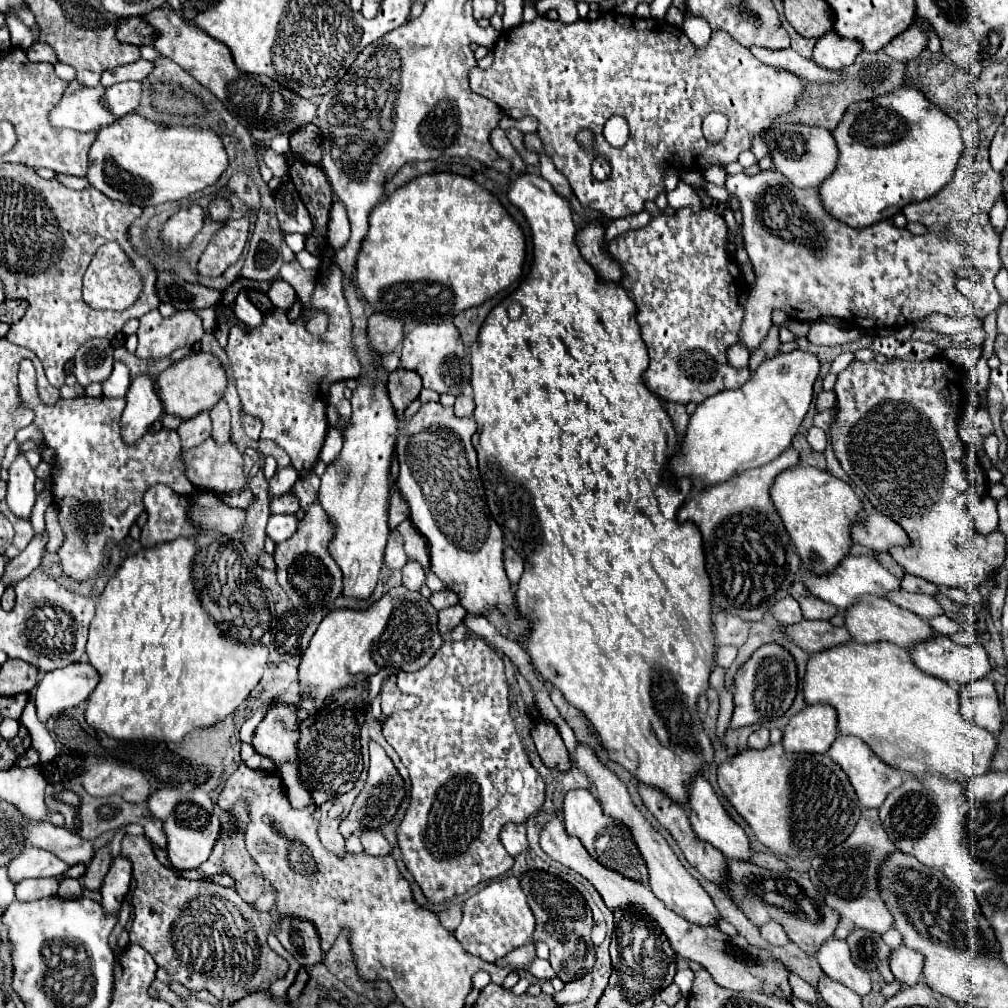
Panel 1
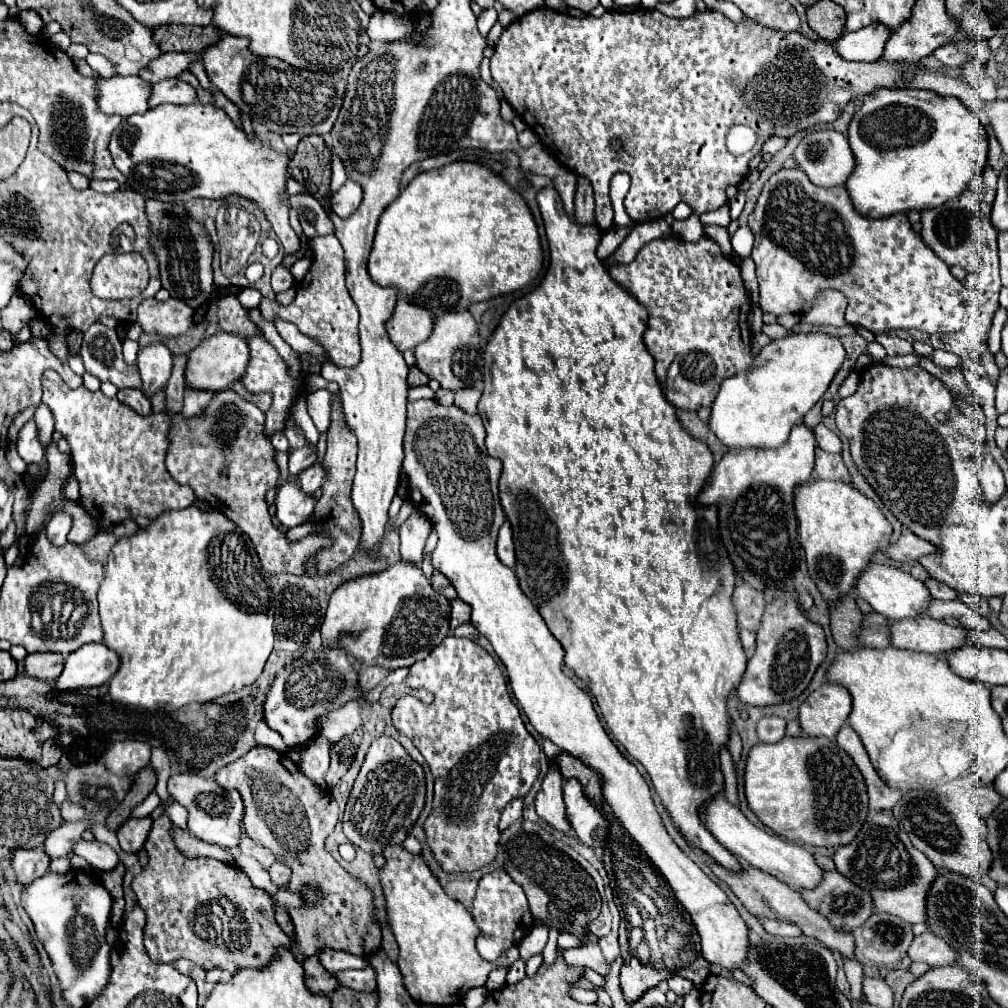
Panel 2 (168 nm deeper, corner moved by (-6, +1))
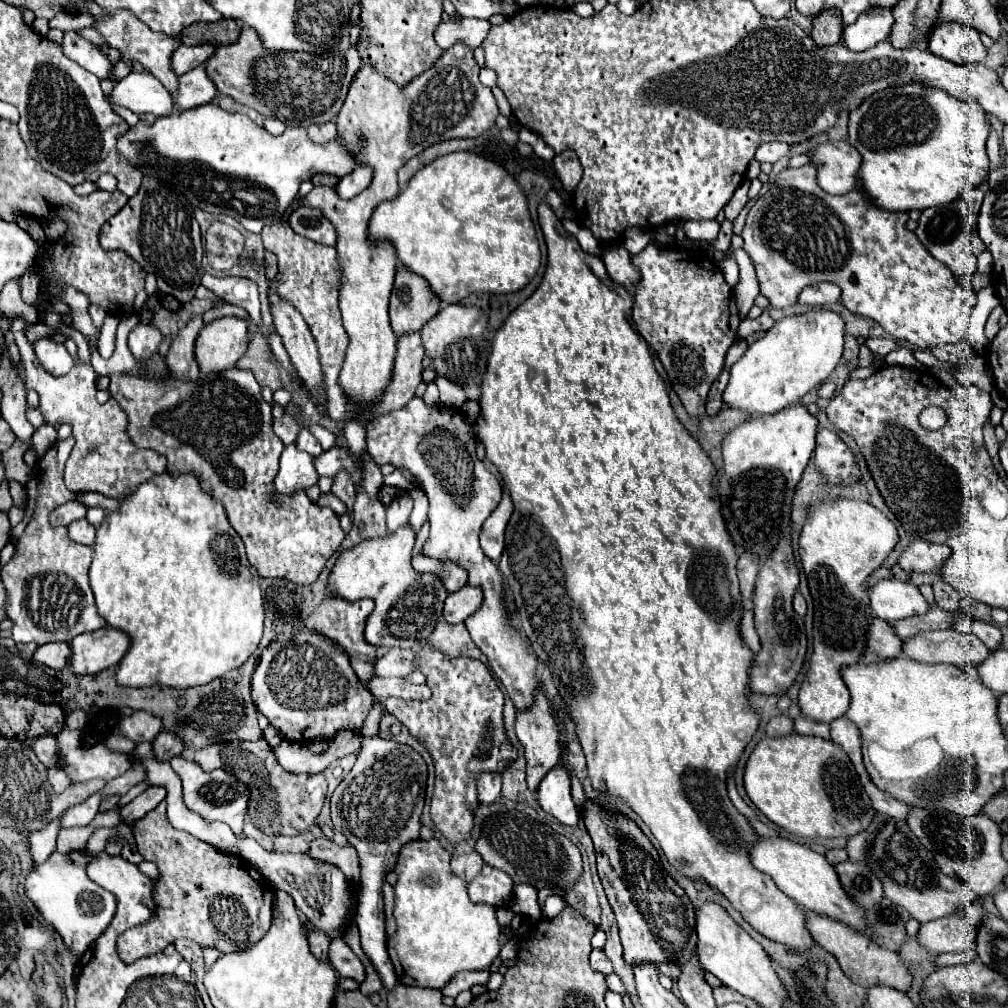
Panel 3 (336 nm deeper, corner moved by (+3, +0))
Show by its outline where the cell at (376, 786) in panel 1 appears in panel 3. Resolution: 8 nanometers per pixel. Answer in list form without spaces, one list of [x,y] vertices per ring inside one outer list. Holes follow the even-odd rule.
[[[364,737],[356,765],[342,779],[332,795],[332,823],[336,831],[342,831],[348,843],[358,851],[362,877],[358,885],[358,911],[356,925],[360,929],[362,951],[378,971],[384,991],[396,985],[394,967],[386,951],[384,933],[384,903],[382,903],[382,881],[384,875],[394,869],[398,851],[404,843],[418,839],[420,813],[424,807],[426,793],[426,763],[408,745],[392,739]]]

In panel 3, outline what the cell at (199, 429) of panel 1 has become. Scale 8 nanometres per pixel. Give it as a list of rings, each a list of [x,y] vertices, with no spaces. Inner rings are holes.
[[[194,317],[172,341],[172,347],[166,357],[166,367],[172,379],[194,381],[200,377],[200,369],[194,361],[194,341],[202,329],[202,317]]]

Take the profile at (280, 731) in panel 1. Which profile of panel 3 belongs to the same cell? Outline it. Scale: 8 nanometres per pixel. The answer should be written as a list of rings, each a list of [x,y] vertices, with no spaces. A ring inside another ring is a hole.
[[[308,629],[296,635],[280,635],[278,641],[272,641],[264,649],[260,663],[252,675],[252,699],[268,723],[276,727],[284,739],[296,743],[308,743],[314,737],[330,739],[340,729],[360,731],[362,723],[368,717],[368,711],[374,705],[372,693],[358,681],[358,675],[348,663],[348,655],[340,647],[332,645],[332,641],[328,641],[324,635],[312,633]]]

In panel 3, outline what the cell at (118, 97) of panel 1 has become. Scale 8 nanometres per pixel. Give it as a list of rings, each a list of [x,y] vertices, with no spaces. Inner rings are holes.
[[[200,65],[180,77],[178,89],[172,93],[172,105],[176,111],[184,111],[184,109],[192,109],[192,107],[210,103],[214,95],[216,95],[216,87],[206,77],[204,65]]]

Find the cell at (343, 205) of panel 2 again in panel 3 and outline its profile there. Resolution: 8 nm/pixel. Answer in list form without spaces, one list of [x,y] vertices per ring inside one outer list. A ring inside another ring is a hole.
[[[358,167],[356,171],[352,171],[350,175],[344,175],[338,185],[336,185],[336,193],[340,199],[352,199],[358,193],[362,193],[372,181],[372,169],[370,167]]]

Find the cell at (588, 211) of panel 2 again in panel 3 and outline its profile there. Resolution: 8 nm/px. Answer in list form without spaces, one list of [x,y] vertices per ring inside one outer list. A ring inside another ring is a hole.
[[[564,151],[554,157],[554,169],[556,169],[556,175],[558,175],[562,187],[568,193],[574,193],[574,187],[578,187],[578,183],[582,179],[582,165],[580,165],[578,157],[572,151]]]

